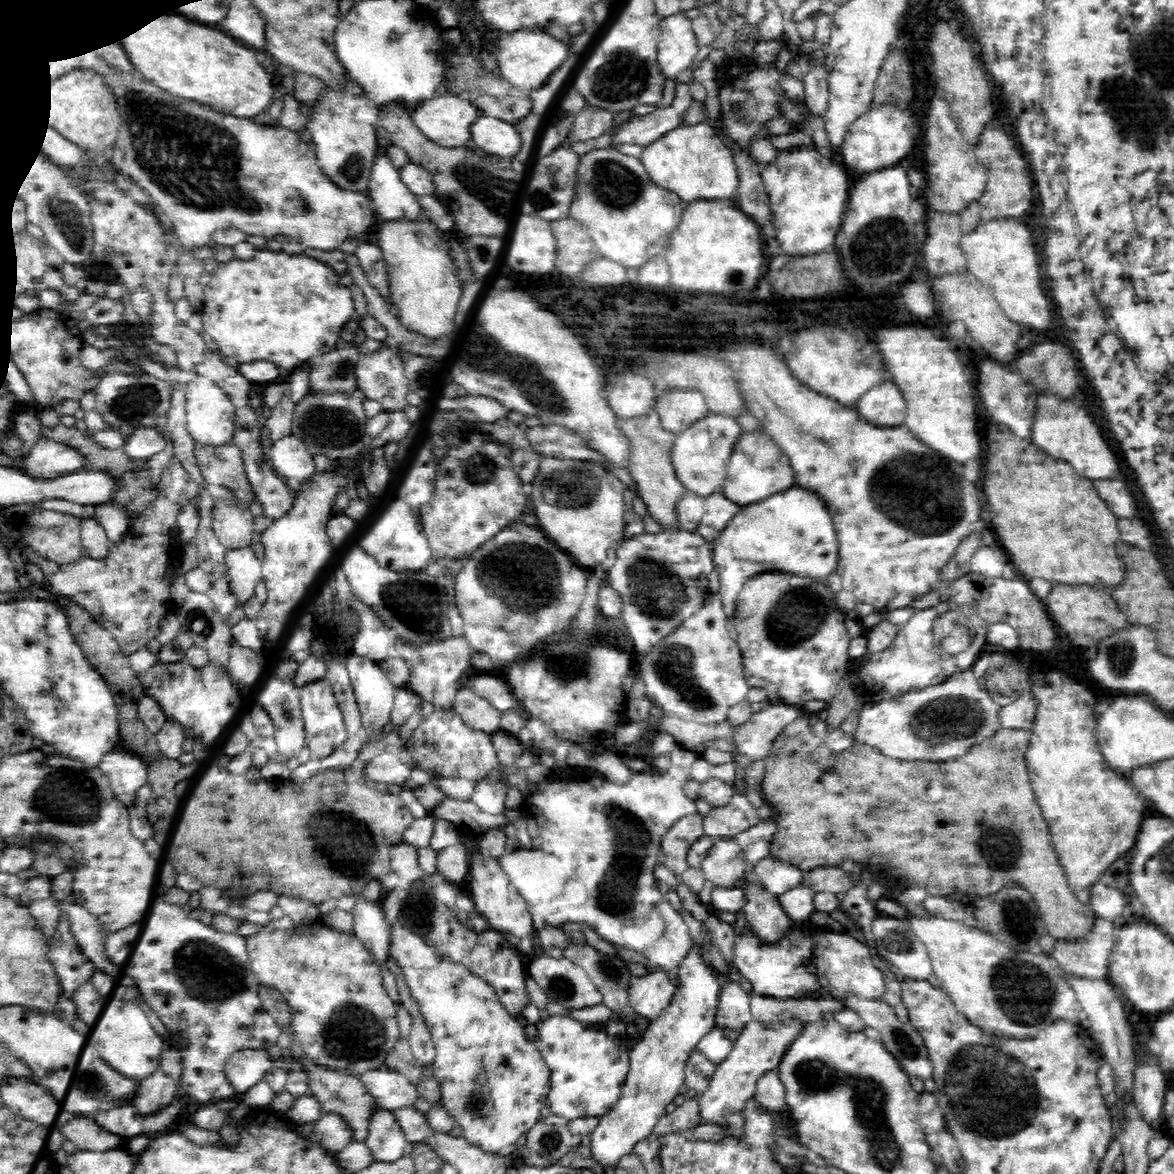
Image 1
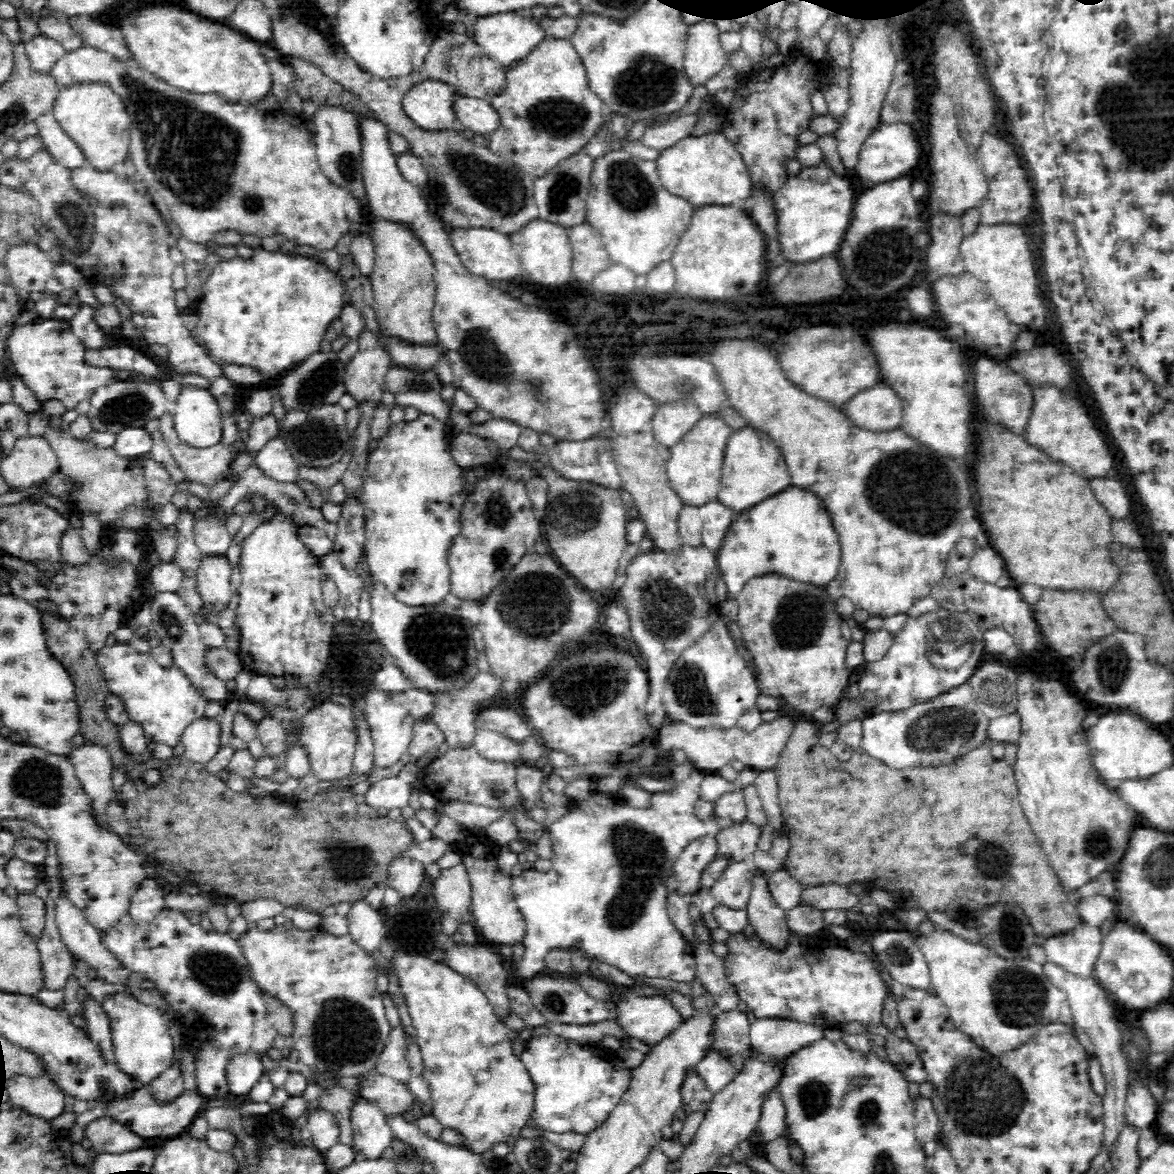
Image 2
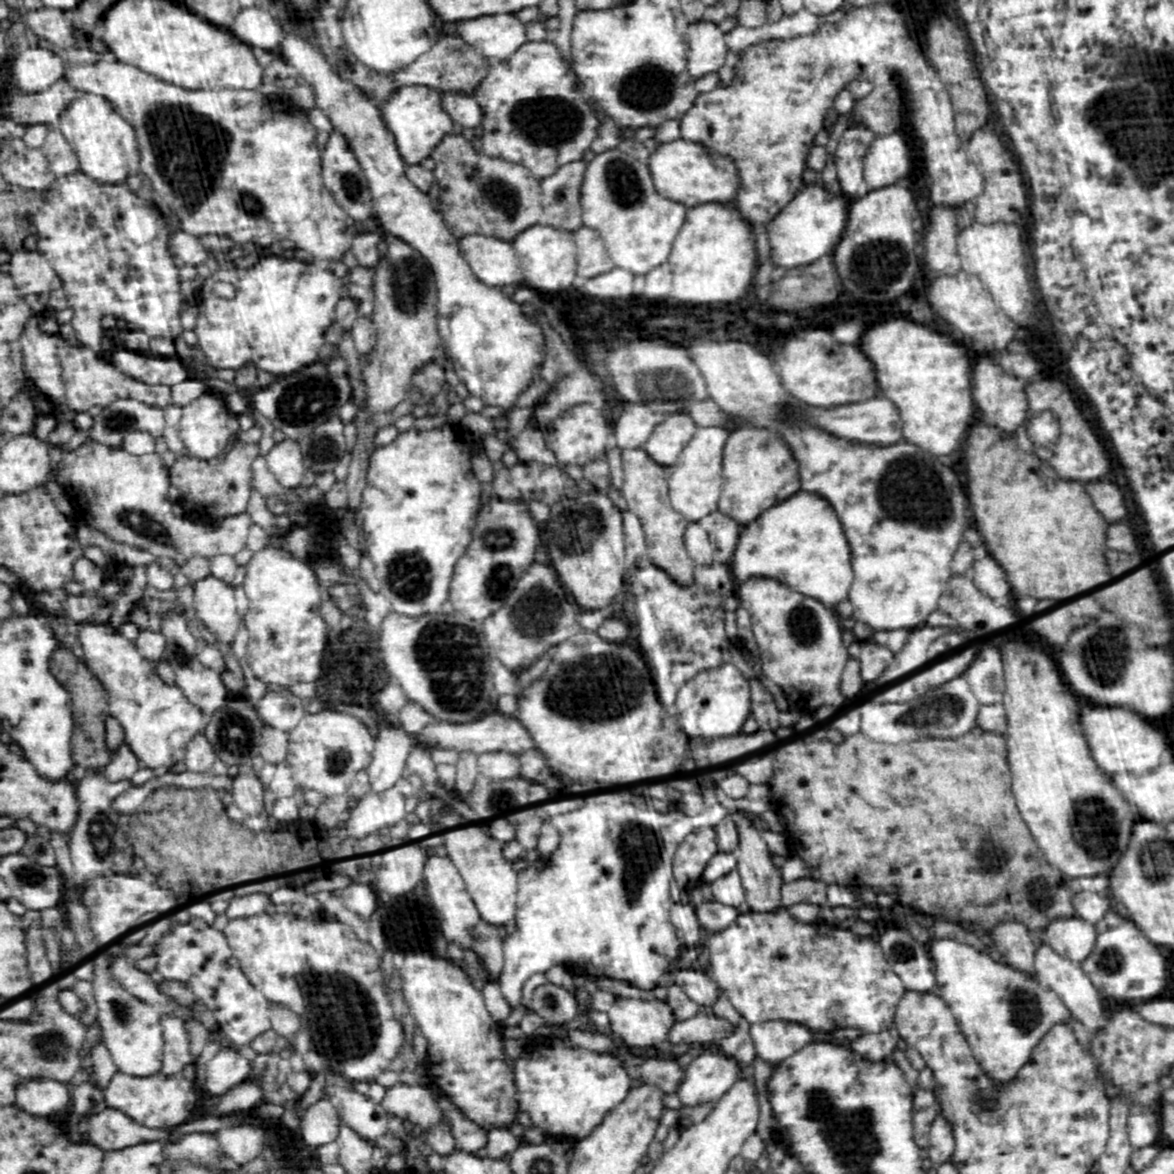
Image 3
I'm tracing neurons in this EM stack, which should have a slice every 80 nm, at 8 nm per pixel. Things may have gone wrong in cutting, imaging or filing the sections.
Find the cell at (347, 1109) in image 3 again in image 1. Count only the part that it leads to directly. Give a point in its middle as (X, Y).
(386, 1139)

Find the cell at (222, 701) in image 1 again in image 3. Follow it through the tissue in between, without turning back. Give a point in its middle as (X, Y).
(158, 719)

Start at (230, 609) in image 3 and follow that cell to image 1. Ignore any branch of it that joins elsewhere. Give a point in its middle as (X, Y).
(243, 570)

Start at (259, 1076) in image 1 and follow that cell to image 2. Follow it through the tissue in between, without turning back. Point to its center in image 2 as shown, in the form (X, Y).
(245, 1069)

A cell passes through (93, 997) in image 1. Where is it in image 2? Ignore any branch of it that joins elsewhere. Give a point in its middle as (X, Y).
(99, 1029)

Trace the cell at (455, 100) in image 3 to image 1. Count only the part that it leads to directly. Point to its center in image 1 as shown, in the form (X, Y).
(497, 137)

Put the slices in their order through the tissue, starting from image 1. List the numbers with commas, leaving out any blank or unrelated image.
1, 2, 3

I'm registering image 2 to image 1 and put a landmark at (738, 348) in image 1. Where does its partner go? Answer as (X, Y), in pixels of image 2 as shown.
(737, 351)

